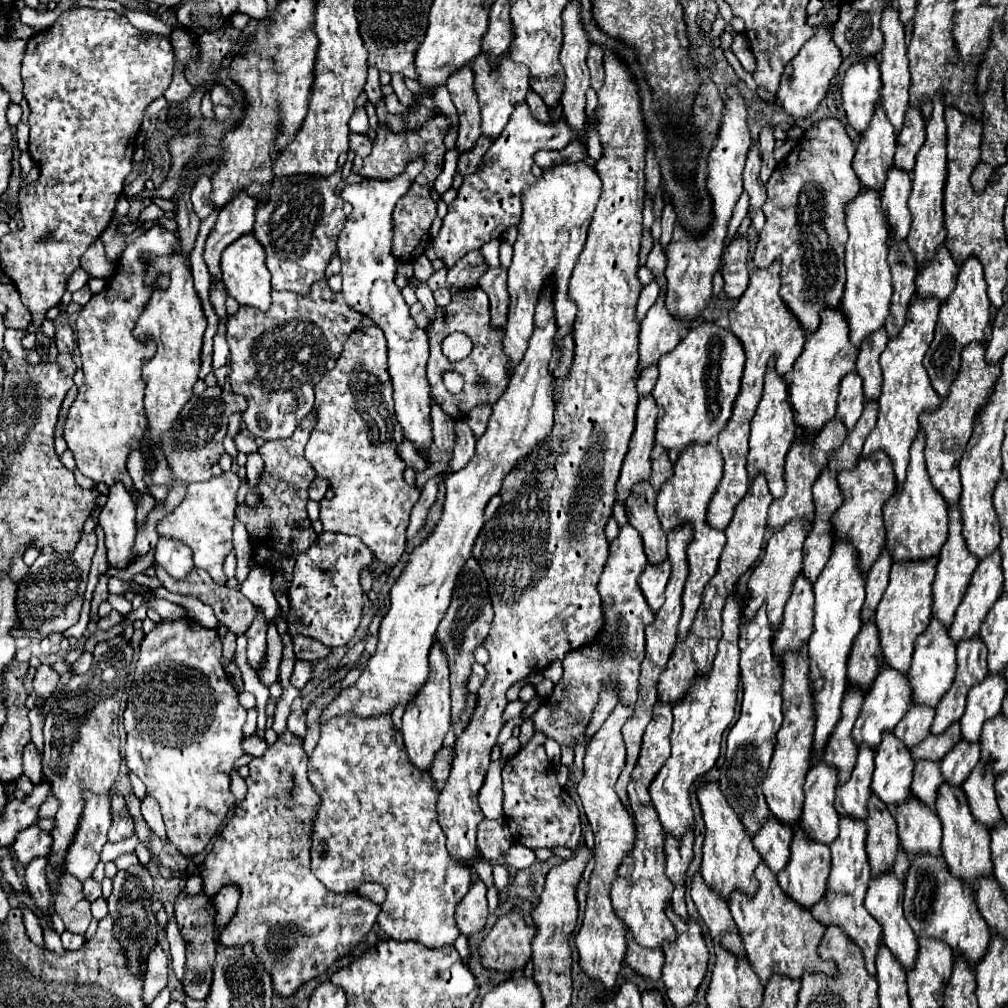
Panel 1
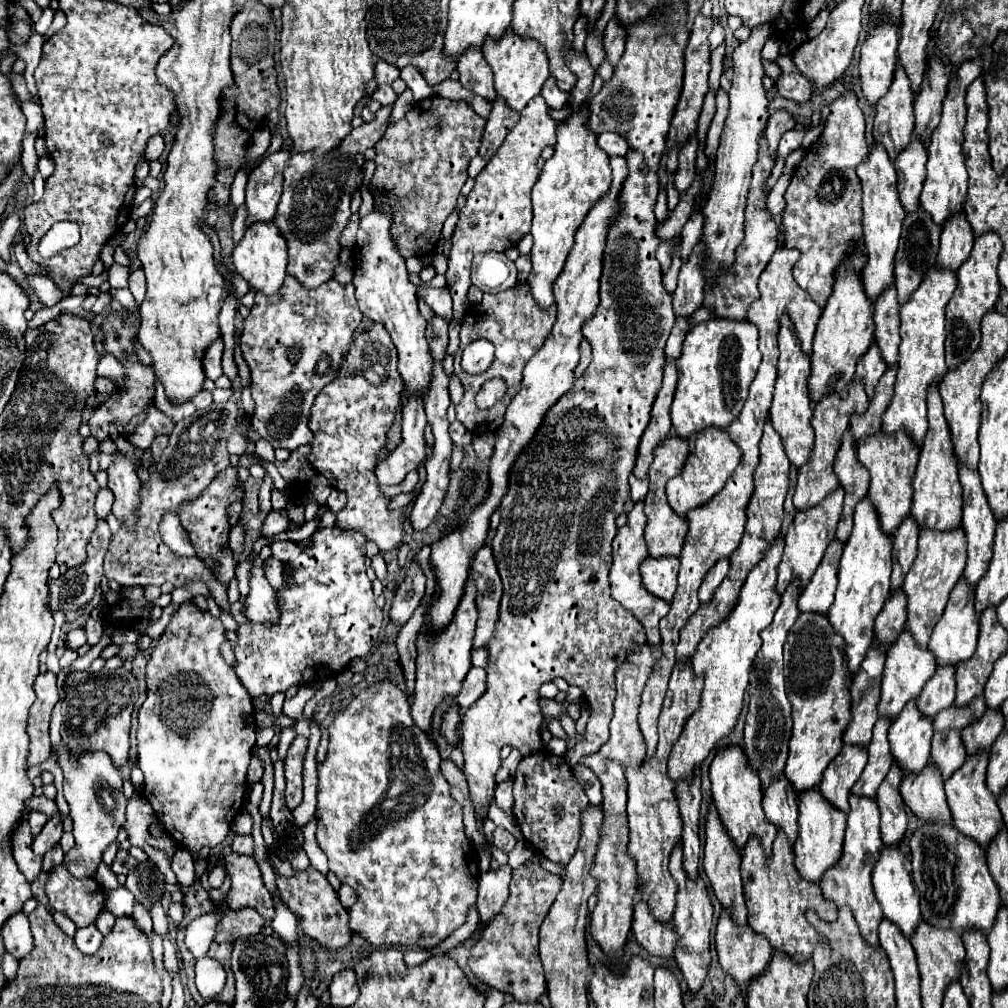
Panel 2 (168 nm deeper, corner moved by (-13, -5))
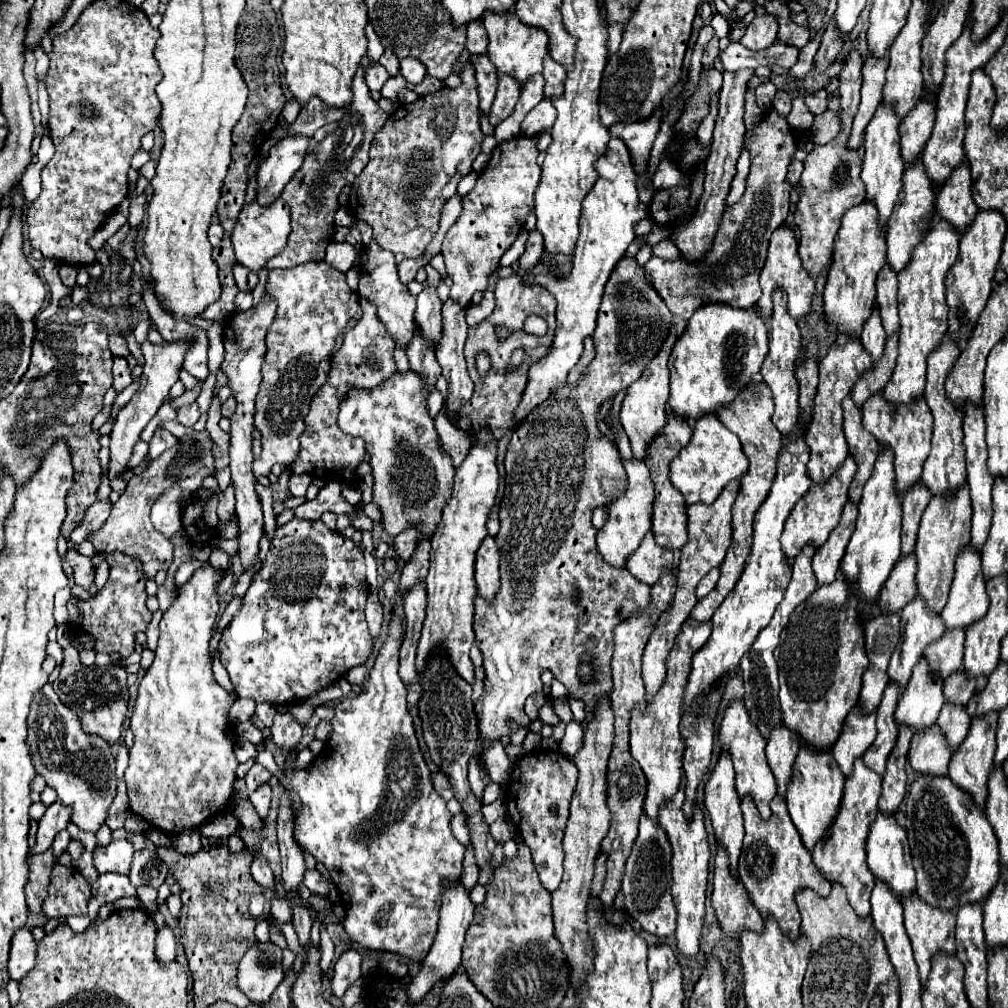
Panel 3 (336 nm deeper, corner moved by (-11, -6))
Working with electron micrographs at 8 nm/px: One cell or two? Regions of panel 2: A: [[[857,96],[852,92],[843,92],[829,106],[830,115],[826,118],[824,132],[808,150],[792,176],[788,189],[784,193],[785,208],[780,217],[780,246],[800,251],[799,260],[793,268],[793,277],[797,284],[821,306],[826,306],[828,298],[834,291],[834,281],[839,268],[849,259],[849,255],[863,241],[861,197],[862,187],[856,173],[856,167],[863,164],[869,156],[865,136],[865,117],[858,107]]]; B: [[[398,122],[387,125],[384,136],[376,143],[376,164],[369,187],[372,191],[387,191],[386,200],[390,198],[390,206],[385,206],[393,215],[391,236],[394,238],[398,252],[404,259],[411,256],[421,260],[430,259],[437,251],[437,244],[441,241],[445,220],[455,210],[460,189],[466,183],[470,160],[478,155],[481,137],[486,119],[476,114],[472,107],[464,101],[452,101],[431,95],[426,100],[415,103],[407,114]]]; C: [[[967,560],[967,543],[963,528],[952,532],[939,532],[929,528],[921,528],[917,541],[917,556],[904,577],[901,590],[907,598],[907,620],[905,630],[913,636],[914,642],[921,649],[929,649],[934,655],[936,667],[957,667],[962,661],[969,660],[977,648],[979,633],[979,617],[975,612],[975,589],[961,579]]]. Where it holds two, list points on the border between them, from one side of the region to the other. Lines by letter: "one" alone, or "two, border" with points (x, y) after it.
A: one
B: one
C: two, border (960, 578), (949, 594), (949, 599), (943, 612), (931, 631), (927, 643), (928, 648)

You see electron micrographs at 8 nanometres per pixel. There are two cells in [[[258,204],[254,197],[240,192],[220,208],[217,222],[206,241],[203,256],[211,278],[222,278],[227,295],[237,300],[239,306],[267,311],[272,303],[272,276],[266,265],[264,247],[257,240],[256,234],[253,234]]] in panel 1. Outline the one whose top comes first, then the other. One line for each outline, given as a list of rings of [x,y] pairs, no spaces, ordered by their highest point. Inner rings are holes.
[[[240,192],[220,208],[217,222],[213,225],[203,251],[211,278],[222,278],[220,259],[224,249],[240,239],[241,235],[253,230],[258,204],[254,197]]]
[[[253,230],[227,246],[220,259],[223,284],[228,296],[237,300],[239,306],[255,307],[267,311],[272,303],[271,274],[266,265],[266,253]]]

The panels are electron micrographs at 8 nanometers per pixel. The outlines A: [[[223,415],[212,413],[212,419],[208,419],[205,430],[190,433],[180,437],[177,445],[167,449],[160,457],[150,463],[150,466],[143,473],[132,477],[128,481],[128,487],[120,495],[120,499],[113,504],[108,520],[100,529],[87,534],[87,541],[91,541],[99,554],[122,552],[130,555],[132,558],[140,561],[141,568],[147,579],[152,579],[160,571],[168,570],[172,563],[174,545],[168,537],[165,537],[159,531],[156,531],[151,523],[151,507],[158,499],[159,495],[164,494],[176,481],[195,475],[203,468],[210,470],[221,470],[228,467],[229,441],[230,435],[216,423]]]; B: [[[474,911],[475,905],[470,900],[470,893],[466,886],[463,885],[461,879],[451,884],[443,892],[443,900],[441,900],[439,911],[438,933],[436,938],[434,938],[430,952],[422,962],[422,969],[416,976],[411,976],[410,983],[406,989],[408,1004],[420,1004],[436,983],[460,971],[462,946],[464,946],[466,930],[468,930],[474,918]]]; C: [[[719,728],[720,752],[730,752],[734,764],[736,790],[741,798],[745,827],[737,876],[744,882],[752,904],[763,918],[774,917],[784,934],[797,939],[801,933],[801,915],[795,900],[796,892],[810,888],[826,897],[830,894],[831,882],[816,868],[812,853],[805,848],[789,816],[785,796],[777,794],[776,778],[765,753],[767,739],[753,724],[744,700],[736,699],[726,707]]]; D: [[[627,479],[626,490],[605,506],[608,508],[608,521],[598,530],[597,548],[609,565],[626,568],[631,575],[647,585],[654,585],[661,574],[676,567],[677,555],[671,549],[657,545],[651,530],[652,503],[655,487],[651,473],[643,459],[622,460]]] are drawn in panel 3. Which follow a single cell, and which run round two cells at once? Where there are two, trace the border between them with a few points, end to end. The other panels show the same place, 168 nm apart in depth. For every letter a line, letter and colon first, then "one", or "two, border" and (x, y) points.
A: two, border (205, 429), (211, 440), (211, 452), (214, 458), (215, 469)
B: one
C: two, border (776, 793), (769, 801), (770, 814), (766, 819), (759, 814), (746, 793), (741, 798)
D: two, border (650, 530), (625, 559), (625, 567)

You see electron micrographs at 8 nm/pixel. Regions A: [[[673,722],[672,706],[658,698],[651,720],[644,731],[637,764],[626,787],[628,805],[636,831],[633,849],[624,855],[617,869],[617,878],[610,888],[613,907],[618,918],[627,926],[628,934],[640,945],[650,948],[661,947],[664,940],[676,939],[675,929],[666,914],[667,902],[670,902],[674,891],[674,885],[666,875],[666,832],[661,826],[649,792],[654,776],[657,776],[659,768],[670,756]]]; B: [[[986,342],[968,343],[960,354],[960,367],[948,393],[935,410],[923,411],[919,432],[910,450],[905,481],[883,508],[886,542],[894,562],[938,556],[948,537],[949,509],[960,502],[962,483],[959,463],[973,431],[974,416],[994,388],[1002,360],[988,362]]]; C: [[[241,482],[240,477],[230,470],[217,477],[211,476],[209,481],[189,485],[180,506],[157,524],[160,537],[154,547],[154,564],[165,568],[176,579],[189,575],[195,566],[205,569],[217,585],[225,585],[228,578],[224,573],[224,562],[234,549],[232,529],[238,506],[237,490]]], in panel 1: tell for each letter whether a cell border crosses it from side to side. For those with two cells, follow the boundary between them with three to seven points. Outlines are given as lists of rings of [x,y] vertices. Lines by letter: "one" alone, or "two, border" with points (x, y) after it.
A: one
B: two, border (921, 428), (925, 435), (923, 454), (930, 482), (948, 505)
C: two, border (160, 536), (163, 535), (184, 542), (190, 548), (194, 565)

